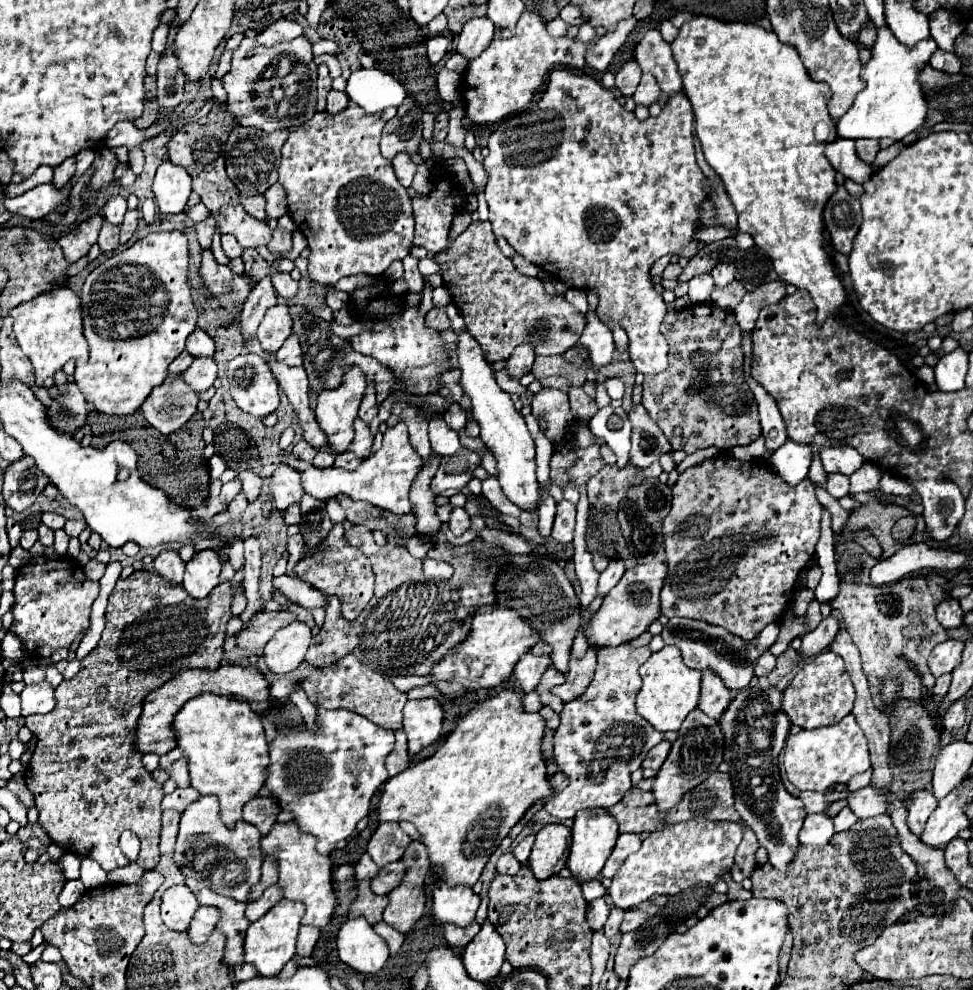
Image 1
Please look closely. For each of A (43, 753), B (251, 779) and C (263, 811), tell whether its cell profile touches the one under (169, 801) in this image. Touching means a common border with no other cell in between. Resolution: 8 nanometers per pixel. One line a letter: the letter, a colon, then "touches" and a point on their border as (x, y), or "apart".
A: touches (160, 803)
B: touches (195, 789)
C: apart

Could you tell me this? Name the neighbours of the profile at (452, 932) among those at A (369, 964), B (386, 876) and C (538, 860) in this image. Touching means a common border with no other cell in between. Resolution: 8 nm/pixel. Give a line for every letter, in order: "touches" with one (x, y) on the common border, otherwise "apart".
A: apart
B: apart
C: apart

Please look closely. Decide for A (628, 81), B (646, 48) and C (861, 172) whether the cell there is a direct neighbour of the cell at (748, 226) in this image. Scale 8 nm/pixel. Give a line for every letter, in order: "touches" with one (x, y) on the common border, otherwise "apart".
A: apart
B: touches (676, 65)
C: touches (826, 156)

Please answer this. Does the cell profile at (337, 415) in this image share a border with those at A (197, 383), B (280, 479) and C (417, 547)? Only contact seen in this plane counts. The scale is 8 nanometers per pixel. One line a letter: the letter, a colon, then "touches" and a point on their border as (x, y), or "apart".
A: apart
B: apart
C: apart

